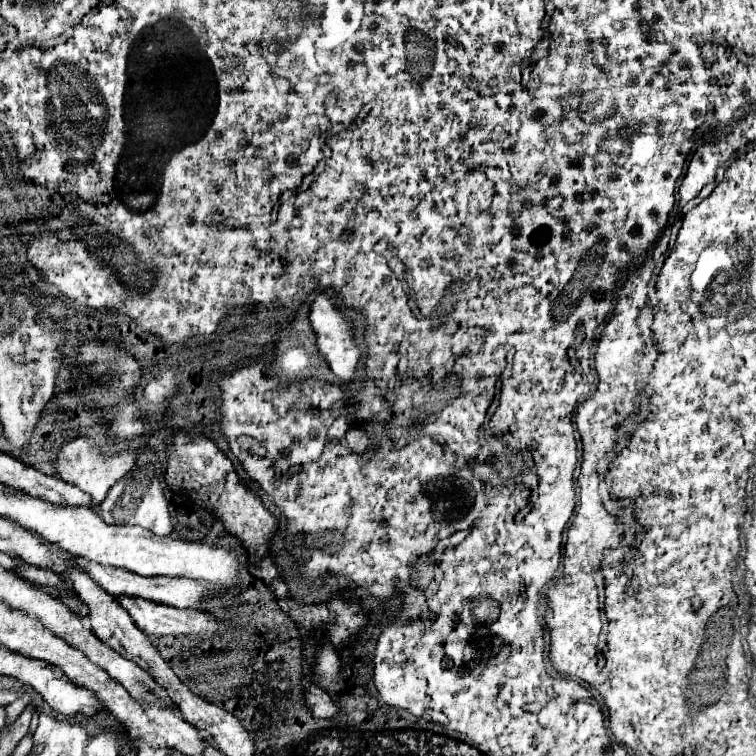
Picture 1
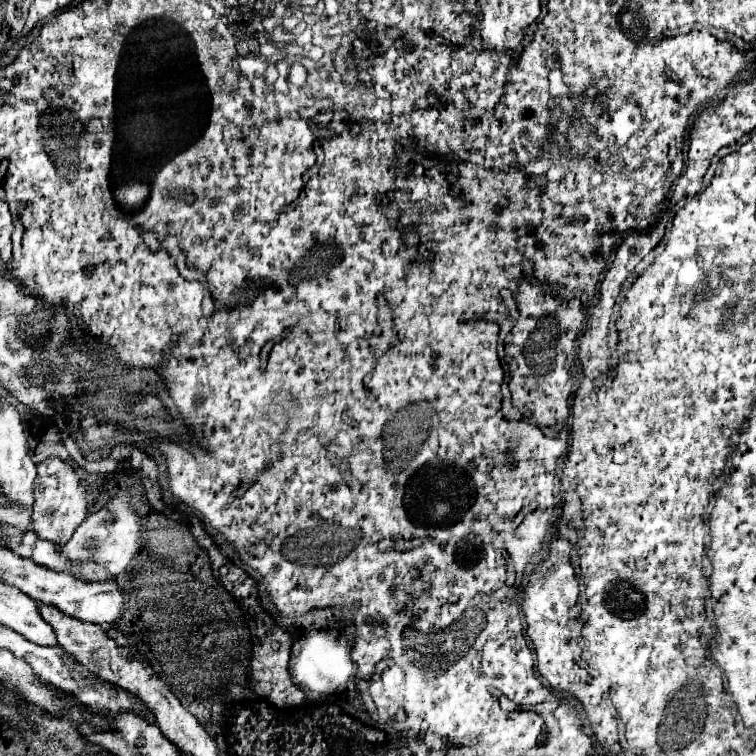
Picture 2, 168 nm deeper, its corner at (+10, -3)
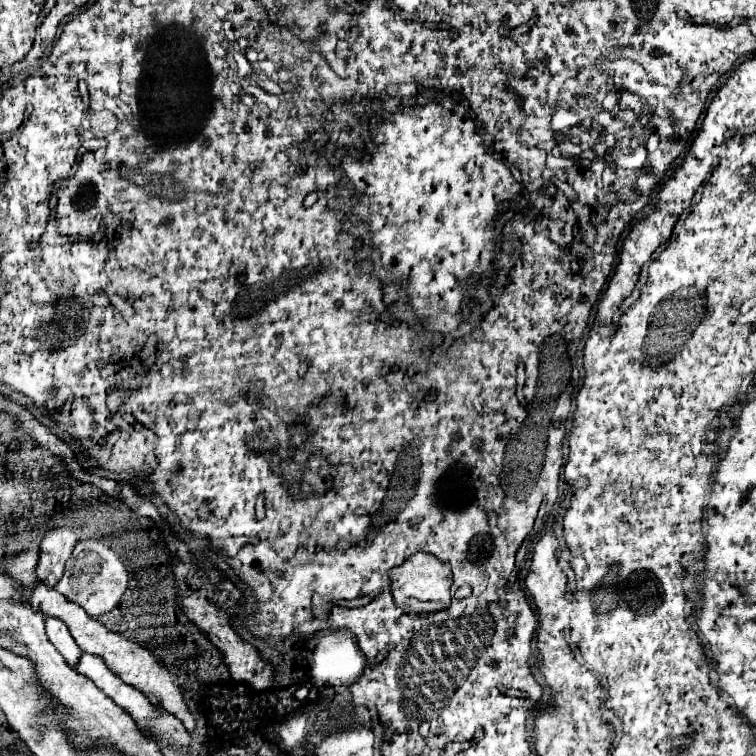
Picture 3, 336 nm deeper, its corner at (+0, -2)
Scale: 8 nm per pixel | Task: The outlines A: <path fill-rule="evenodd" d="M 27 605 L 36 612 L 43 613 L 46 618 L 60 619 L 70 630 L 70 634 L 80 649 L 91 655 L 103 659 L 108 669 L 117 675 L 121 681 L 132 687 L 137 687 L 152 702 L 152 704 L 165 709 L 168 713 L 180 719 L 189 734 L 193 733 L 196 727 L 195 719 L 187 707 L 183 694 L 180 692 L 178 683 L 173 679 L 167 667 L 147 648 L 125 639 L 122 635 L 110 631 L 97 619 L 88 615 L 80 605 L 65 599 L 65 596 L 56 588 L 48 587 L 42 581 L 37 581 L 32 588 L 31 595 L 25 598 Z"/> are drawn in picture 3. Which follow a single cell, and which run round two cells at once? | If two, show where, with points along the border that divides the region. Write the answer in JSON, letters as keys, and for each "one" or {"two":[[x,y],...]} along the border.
{"A":"one"}

